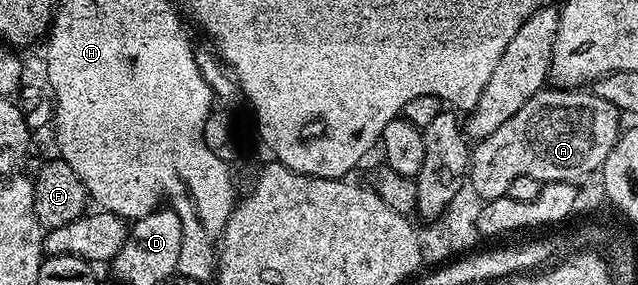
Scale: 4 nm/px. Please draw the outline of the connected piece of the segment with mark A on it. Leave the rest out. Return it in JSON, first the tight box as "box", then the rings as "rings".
{"box":[468,88,622,200],"rings":[[[544,88],[541,92],[537,93],[536,96],[532,96],[531,100],[528,100],[519,112],[511,117],[510,120],[506,120],[500,128],[496,128],[496,131],[492,132],[491,136],[481,139],[473,147],[470,155],[470,165],[468,167],[468,182],[469,185],[473,186],[476,192],[483,200],[498,198],[506,196],[508,192],[508,184],[512,180],[516,180],[516,176],[532,176],[532,180],[536,180],[540,183],[548,182],[570,182],[573,184],[581,183],[581,178],[586,178],[590,173],[601,171],[604,160],[612,152],[612,148],[620,137],[622,130],[621,113],[617,108],[609,104],[606,100],[601,100],[600,97],[596,97],[591,91],[588,90],[563,90],[561,88]]]}

